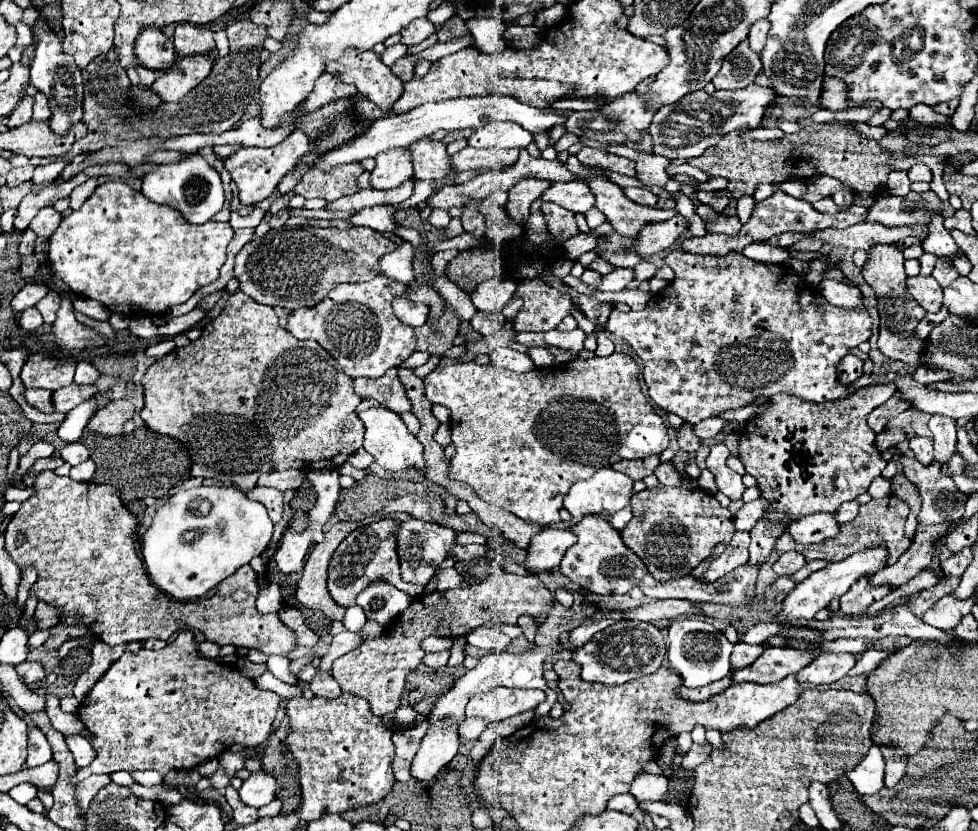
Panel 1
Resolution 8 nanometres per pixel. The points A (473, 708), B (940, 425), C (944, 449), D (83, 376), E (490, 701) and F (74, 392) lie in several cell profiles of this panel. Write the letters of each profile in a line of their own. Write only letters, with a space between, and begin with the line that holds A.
A E
B C
D
F

